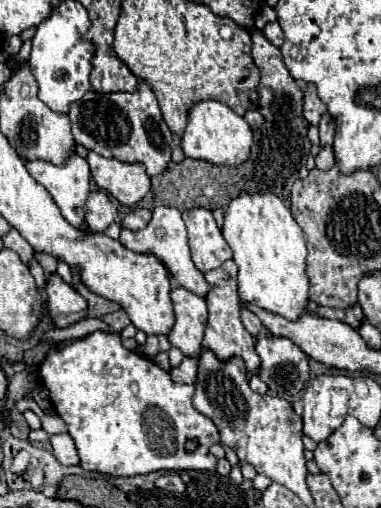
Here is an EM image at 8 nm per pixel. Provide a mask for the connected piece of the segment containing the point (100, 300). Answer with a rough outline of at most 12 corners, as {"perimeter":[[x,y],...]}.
{"perimeter":[[74,269],[74,287],[88,301],[88,317],[104,317],[120,309],[80,283]]}

